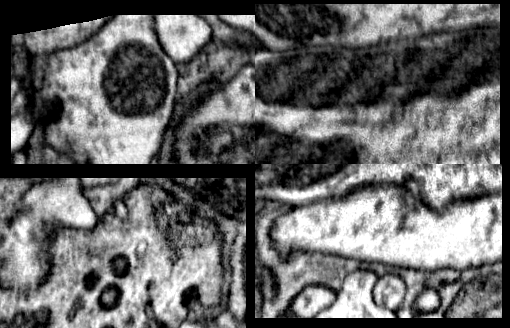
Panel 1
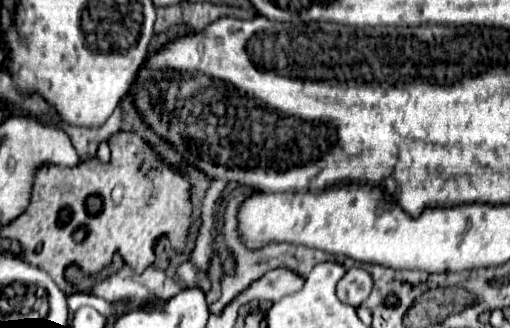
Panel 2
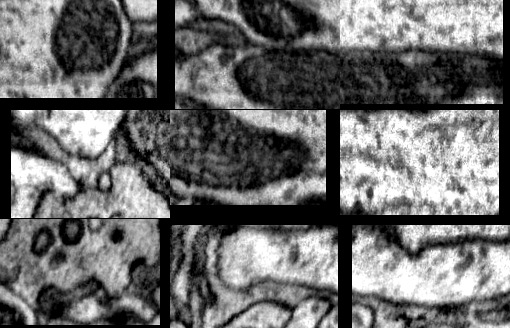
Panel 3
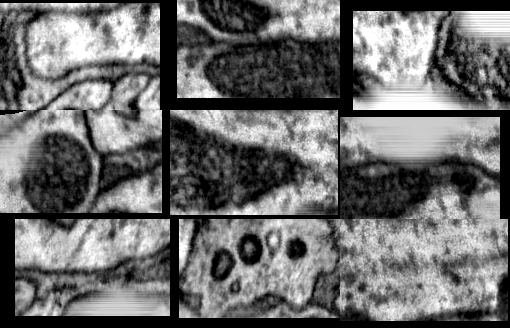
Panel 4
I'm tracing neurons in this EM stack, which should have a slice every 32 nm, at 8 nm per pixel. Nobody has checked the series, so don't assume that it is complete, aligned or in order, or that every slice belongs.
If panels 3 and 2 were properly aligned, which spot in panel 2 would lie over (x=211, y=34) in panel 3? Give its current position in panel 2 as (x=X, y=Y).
(x=218, y=6)

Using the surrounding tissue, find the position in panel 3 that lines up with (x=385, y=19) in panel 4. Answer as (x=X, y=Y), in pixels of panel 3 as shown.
(x=48, y=76)

